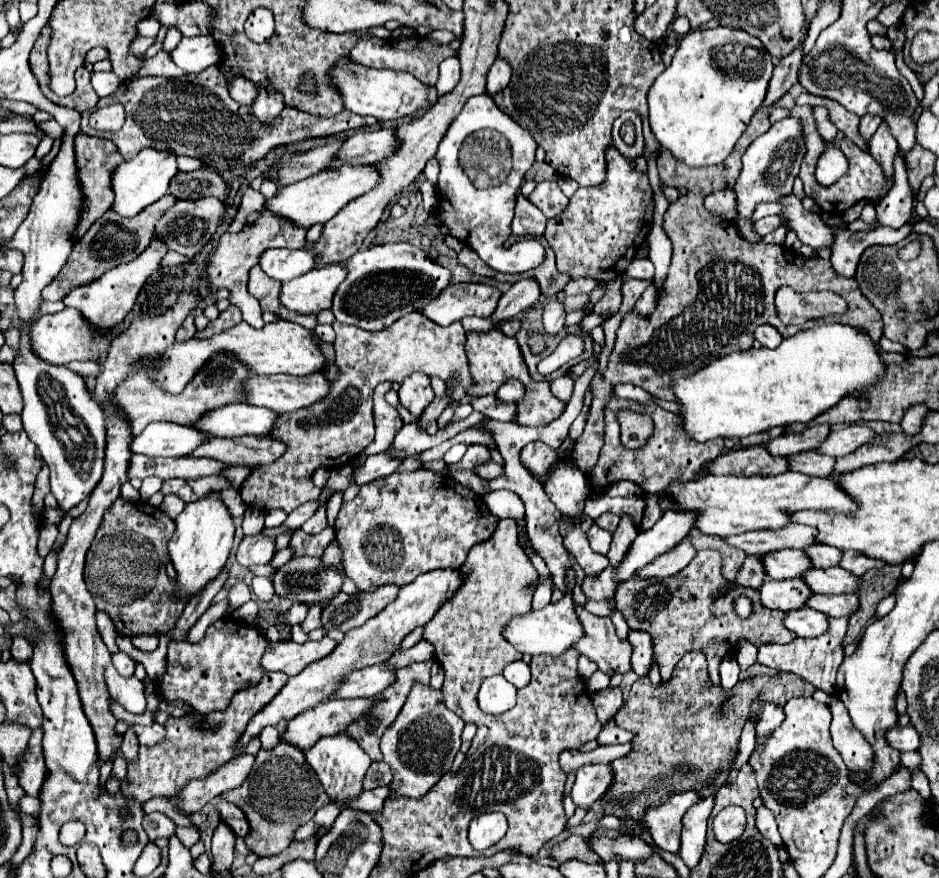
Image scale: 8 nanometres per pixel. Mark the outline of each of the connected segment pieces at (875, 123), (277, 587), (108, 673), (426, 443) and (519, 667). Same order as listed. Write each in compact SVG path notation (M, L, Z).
M864 114L864 116L860 118L860 134L862 134L862 138L870 140L870 138L872 138L872 134L876 132L876 128L880 126L880 122L882 122L882 118L880 118L880 116Z
M294 556L274 572L272 582L274 582L274 592L278 598L282 598L282 600L290 598L294 602L314 606L314 604L322 604L326 600L332 600L342 590L344 572L334 566L326 566L322 562L322 558L314 558L314 556L298 556L296 558Z
M112 664L104 666L104 682L110 698L120 702L128 712L142 714L146 708L144 684L136 676L120 676Z
M472 412L466 420L458 422L458 424L452 424L448 426L446 430L438 430L436 434L428 434L422 426L420 426L420 418L412 424L404 424L402 430L396 434L394 438L394 444L390 446L390 458L396 458L396 460L404 460L404 458L410 458L414 454L420 454L428 448L434 448L438 446L440 442L448 440L448 438L454 438L458 432L466 430L468 426L472 426L474 422L480 422L484 416L478 414L478 412Z
M516 660L516 662L512 662L512 664L508 664L508 666L504 668L502 676L504 676L510 684L514 684L516 688L524 688L524 686L528 684L528 680L530 680L528 664L522 662L522 660Z

